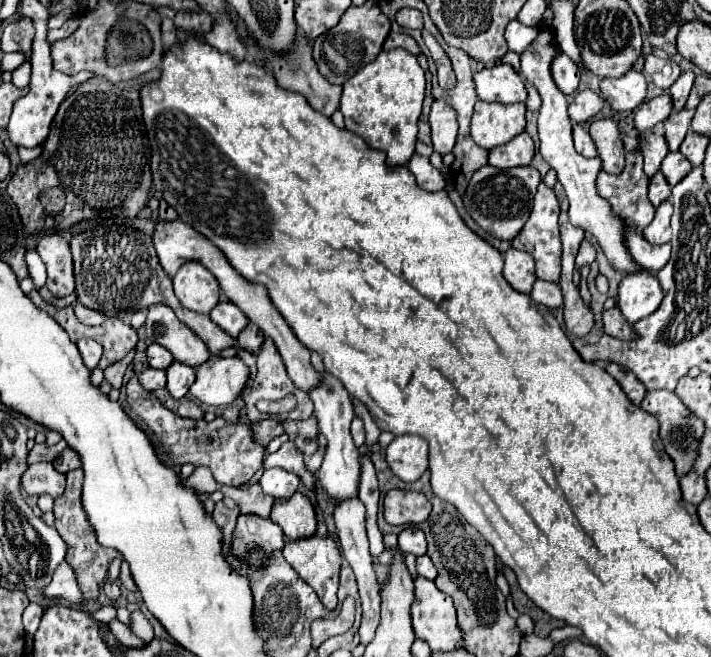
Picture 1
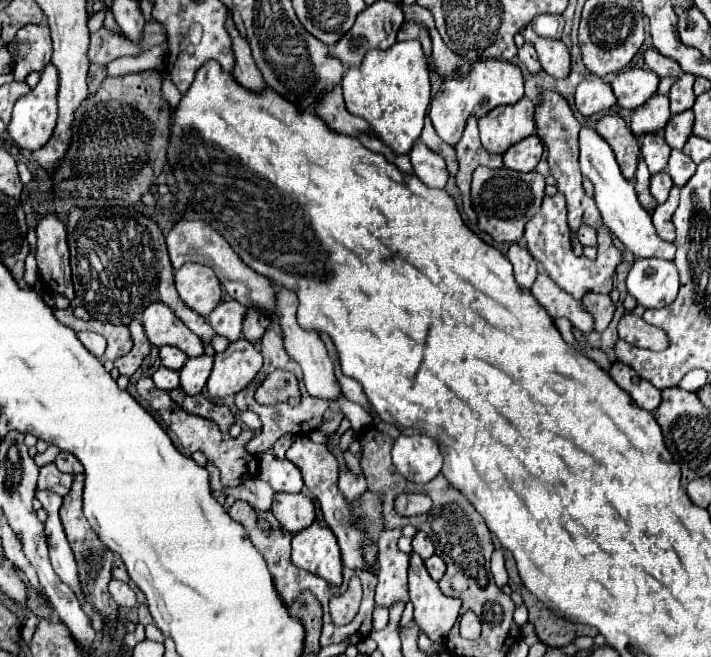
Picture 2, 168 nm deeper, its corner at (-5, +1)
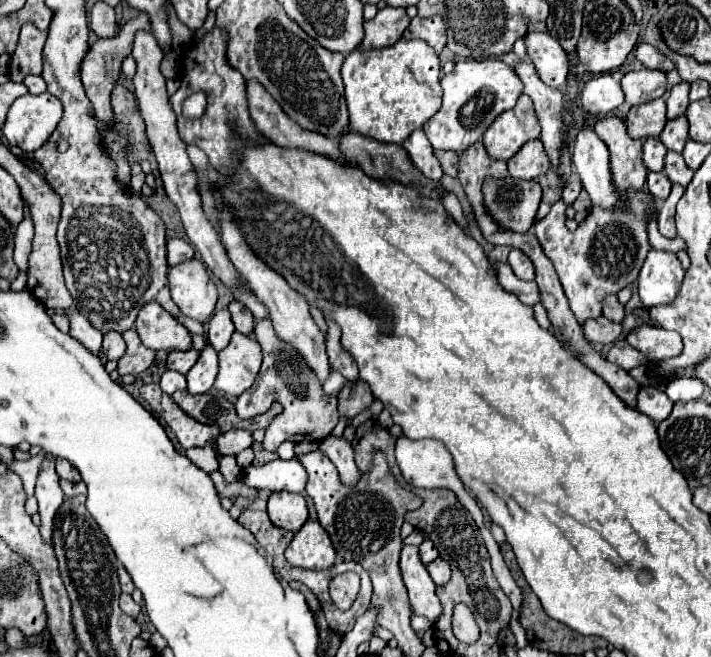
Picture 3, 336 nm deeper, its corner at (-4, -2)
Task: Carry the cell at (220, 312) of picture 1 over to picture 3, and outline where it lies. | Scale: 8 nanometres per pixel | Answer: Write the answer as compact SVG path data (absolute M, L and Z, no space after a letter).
M224 308L224 310L216 312L216 314L210 318L208 344L210 344L214 350L222 350L222 348L228 346L232 332L234 332L234 324L232 324L230 312Z

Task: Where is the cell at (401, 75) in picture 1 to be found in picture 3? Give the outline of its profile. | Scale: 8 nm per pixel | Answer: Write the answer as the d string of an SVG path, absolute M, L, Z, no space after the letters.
M398 40L390 48L382 50L354 50L342 64L342 80L346 86L346 102L350 112L350 126L354 132L374 138L378 142L402 144L414 130L422 128L428 118L442 104L440 88L440 60L422 40Z

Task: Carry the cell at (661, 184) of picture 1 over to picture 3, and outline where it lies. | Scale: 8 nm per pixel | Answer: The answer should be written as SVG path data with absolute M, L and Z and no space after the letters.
M648 172L648 180L646 180L646 184L648 184L650 194L652 194L658 202L666 200L668 194L670 194L670 188L672 188L670 180L668 180L662 172Z

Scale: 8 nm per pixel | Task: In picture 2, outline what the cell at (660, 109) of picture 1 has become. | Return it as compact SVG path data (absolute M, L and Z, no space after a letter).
M653 95L647 103L643 103L639 109L635 109L631 119L631 131L635 135L645 133L659 133L667 125L671 113L669 113L669 97L667 95Z

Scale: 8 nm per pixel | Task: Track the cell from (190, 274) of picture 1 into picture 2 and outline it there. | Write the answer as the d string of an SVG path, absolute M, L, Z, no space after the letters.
M185 263L175 271L177 291L187 307L207 317L221 299L221 283L211 271L211 267L199 263Z

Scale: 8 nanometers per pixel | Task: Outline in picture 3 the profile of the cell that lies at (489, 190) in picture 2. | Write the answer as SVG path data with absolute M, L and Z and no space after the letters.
M488 178L484 186L484 200L494 216L506 230L528 232L534 224L540 206L542 188L536 180L516 180Z

